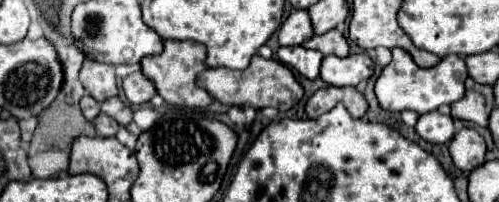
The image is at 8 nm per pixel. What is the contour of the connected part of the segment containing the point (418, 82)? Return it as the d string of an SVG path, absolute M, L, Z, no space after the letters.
M393 48L393 60L383 68L381 76L375 82L375 94L381 108L389 112L415 110L419 114L427 114L437 110L441 104L453 104L461 100L465 94L465 80L467 80L467 66L455 54L445 56L437 66L423 70L413 62L409 52L405 52L403 48Z

